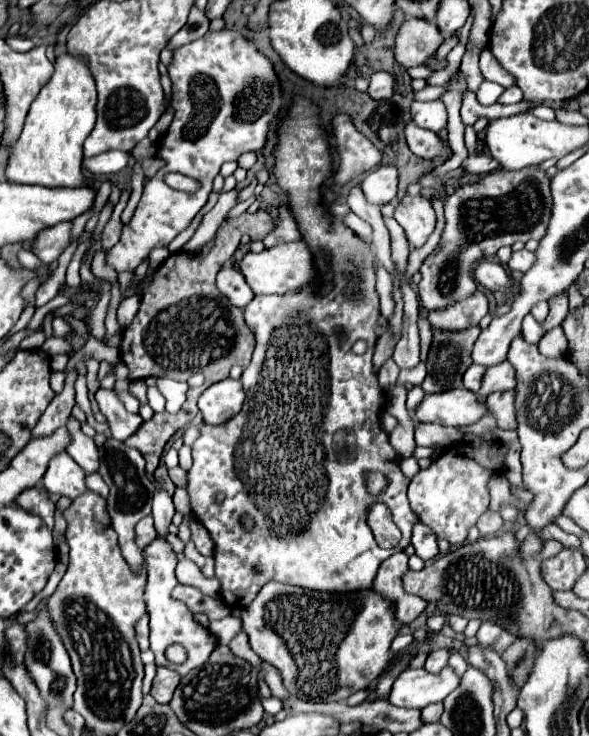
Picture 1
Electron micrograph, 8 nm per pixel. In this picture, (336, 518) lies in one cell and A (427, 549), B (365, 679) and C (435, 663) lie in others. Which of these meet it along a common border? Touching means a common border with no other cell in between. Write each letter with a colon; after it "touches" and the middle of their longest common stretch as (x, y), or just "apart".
A: touches (412, 532)
B: touches (304, 587)
C: apart

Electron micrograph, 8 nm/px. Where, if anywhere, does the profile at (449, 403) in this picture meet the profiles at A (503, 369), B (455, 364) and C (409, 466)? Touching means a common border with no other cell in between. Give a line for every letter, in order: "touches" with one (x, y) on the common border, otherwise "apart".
A: touches (479, 399)
B: touches (444, 390)
C: apart

